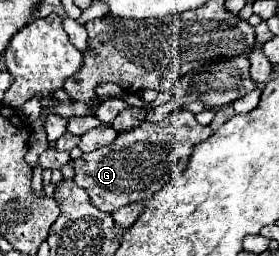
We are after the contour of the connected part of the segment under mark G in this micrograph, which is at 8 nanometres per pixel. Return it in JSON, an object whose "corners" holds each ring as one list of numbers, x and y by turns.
{"corners":[[175,110,171,112,165,120,161,122,143,122,141,126,137,128,131,128,131,130,125,130,125,132,119,132,115,142,109,144,109,146,103,146,103,148,97,148,93,152,87,152,83,154,81,158,73,160,73,170,75,170,75,184,85,188,87,194,91,196,91,202,95,208,103,210,103,212,113,212,115,208,121,208,125,204,131,204,131,202,143,202,143,200,149,200,157,190,161,190,161,186,169,180,169,178,175,178,179,176,185,166,187,166,187,160,191,156,191,148,197,144,197,142,203,142,211,136,211,126,203,126,195,120,193,112,189,110]]}

